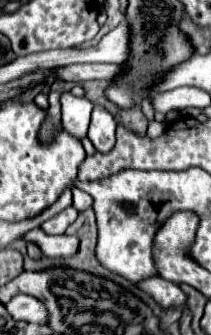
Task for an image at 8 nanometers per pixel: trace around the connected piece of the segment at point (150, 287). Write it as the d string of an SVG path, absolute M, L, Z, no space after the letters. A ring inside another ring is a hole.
M163 277L145 279L145 281L139 283L139 287L143 291L147 291L161 307L173 307L173 305L183 305L185 303L183 291L175 283L165 281Z

